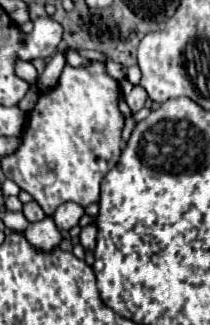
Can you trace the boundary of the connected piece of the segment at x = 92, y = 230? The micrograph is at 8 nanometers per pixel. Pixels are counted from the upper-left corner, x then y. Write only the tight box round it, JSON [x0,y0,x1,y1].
[81,225,97,251]

